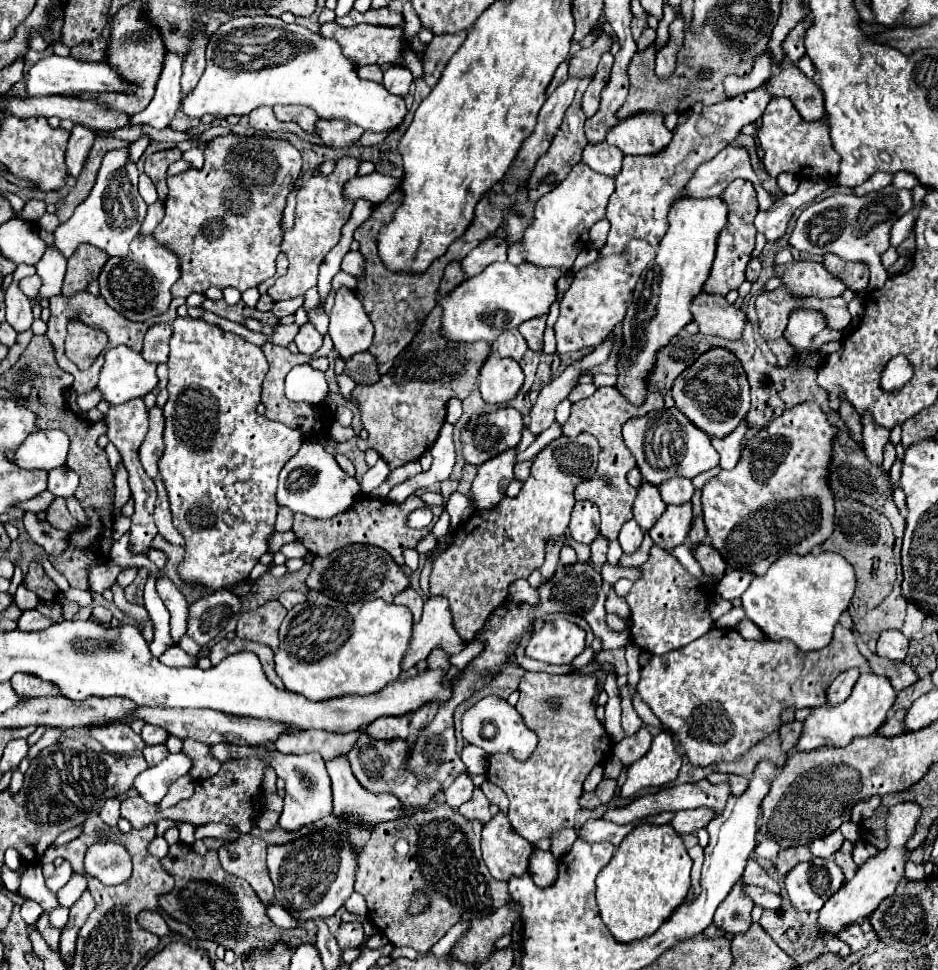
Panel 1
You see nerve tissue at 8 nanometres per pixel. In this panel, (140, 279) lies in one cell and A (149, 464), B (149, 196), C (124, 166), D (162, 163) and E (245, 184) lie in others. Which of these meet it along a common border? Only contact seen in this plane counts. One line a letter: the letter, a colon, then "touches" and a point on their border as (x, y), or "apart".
A: apart
B: apart
C: touches (128, 248)
D: apart
E: touches (175, 255)

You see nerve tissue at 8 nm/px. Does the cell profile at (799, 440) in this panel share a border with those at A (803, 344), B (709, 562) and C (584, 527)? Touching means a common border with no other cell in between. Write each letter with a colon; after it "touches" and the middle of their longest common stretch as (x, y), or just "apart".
A: apart
B: touches (719, 554)
C: apart

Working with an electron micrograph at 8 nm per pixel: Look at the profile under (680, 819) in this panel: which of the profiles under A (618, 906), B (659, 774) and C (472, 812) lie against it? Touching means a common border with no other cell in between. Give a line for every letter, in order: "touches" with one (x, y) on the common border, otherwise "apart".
A: touches (672, 829)
B: apart
C: apart

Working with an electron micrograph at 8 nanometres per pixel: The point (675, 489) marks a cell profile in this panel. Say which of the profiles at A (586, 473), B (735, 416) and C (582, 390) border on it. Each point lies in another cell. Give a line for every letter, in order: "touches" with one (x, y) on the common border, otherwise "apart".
A: apart
B: apart
C: apart

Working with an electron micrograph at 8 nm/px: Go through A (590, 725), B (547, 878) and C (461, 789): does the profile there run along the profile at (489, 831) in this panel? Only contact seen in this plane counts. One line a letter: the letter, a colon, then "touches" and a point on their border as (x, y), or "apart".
A: touches (516, 831)
B: touches (529, 860)
C: apart

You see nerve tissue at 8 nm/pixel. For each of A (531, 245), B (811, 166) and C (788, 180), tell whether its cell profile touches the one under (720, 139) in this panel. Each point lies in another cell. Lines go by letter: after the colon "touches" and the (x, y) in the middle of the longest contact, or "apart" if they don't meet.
A: touches (610, 197)
B: touches (766, 107)
C: apart

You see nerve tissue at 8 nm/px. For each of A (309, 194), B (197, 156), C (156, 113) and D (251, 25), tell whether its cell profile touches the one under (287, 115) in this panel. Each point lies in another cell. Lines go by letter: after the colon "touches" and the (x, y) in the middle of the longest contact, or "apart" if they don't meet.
A: apart
B: apart
C: apart
D: touches (312, 110)

